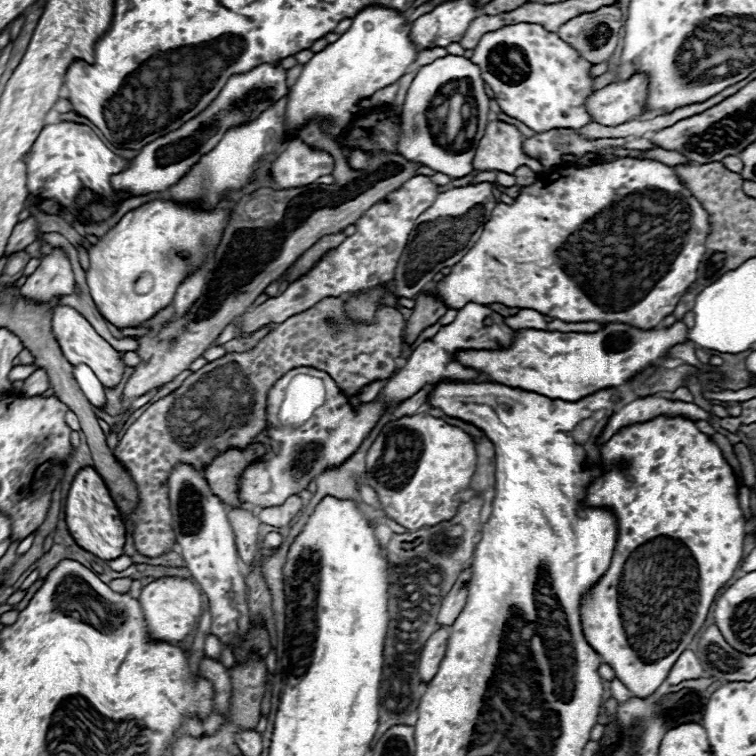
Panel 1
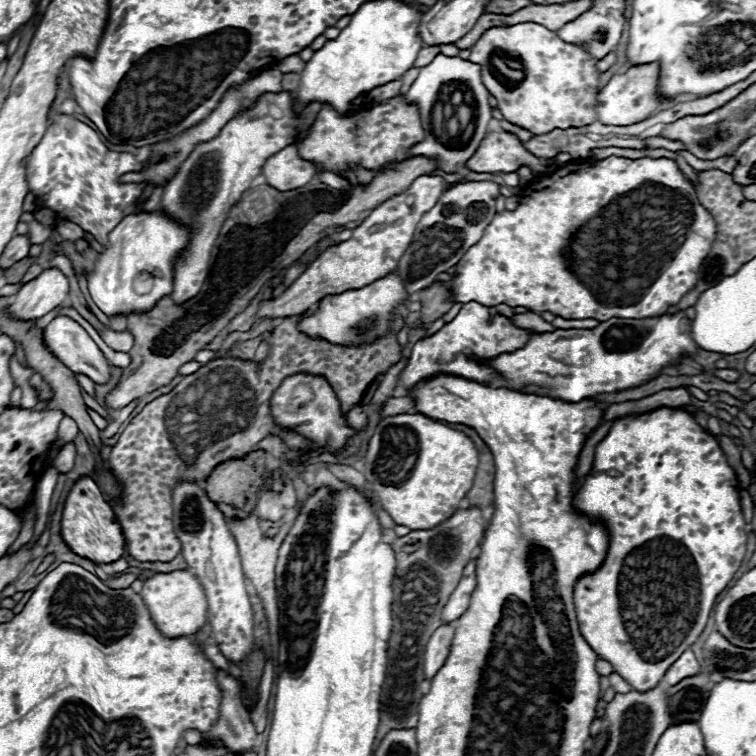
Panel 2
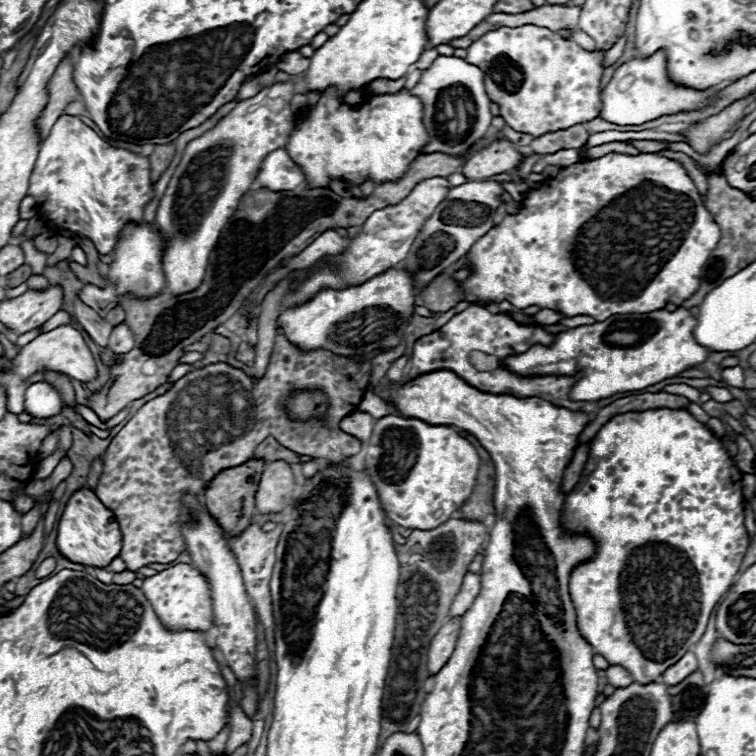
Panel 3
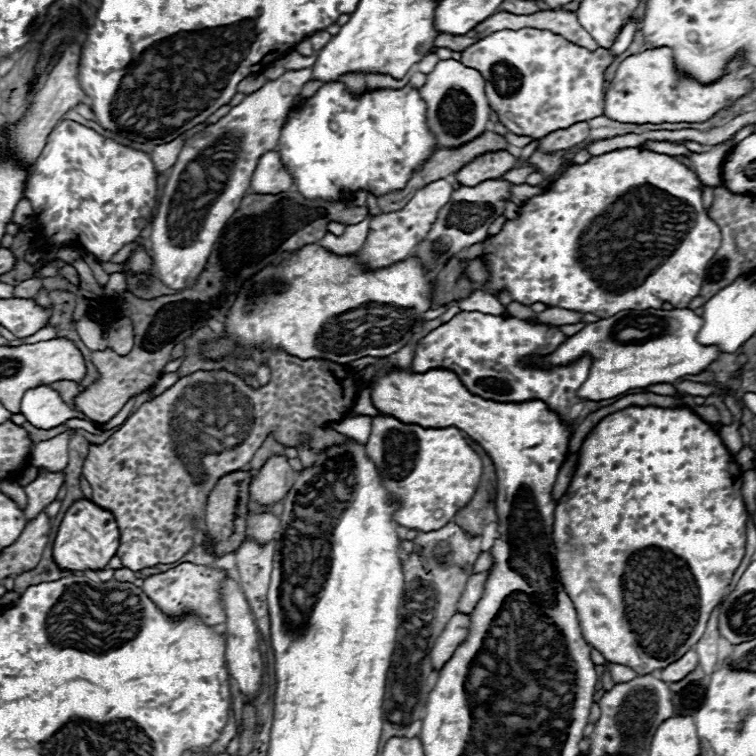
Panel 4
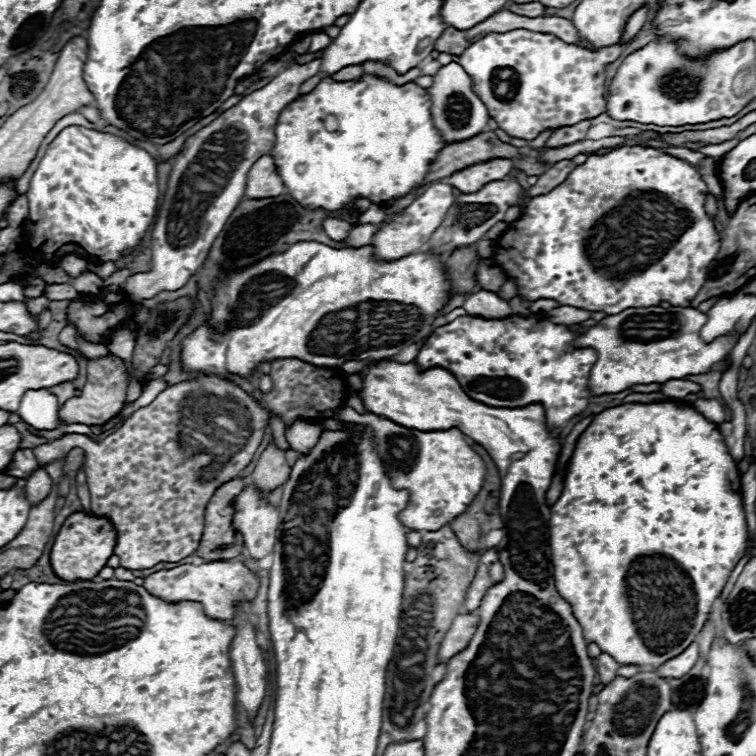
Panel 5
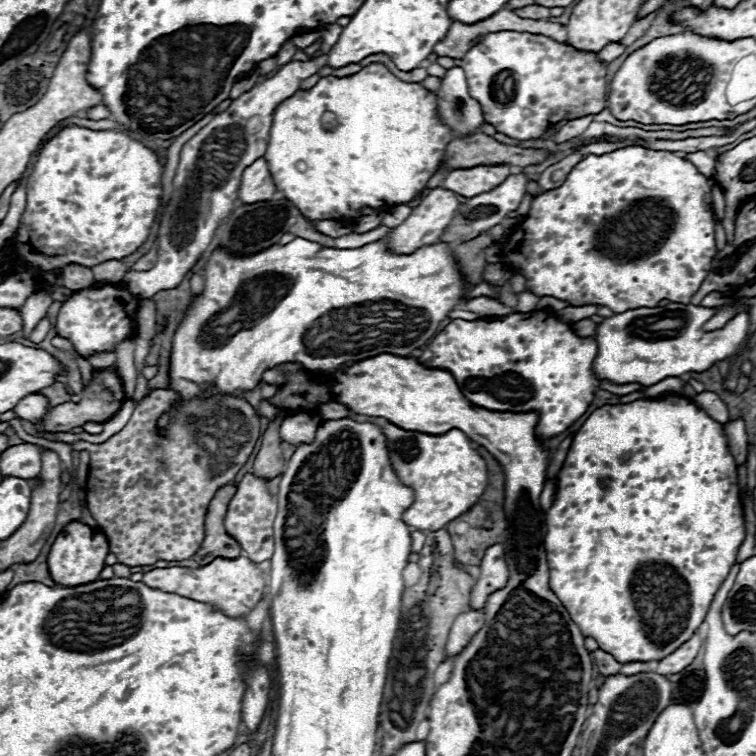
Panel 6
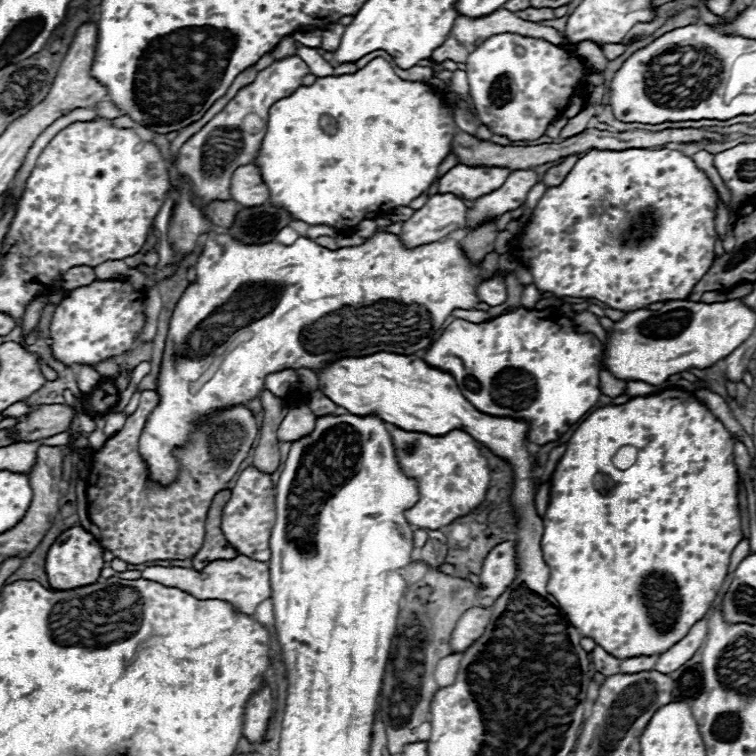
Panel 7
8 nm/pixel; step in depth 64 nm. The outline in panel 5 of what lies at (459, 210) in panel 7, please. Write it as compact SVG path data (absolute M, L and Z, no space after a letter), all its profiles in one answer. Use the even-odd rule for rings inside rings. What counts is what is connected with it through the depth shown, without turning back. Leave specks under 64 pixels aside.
M442 182L432 184L422 196L418 196L406 208L404 214L396 216L394 222L390 222L390 224L378 224L378 232L374 234L374 240L372 240L376 256L384 258L384 260L396 260L396 258L412 254L414 250L420 250L422 244L426 244L430 240L430 236L434 234L434 230L446 218L446 212L450 208L450 204L454 204L454 188L448 186L448 184L442 184Z

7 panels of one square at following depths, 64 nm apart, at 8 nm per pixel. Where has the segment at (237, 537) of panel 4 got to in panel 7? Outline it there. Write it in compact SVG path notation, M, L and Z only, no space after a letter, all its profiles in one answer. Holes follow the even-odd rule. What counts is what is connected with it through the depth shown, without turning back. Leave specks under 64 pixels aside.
M222 490L214 496L212 506L206 516L206 534L204 534L204 544L202 548L192 556L192 568L202 570L206 564L214 560L232 560L236 558L236 550L228 546L222 530L220 530L220 520L222 520L222 510L230 498L230 490Z

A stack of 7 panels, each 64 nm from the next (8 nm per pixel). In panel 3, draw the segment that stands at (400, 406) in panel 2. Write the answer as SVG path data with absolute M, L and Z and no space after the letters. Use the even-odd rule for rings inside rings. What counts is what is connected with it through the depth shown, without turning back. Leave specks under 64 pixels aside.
M366 388L360 404L358 404L358 410L360 412L368 412L370 416L374 418L382 418L382 416L388 416L392 412L396 412L388 402L384 402L380 396L376 396L370 388Z

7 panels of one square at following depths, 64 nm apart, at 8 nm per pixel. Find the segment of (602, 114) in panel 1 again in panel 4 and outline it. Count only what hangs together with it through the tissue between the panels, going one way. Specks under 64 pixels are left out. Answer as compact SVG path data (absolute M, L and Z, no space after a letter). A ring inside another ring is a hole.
M648 48L640 54L628 56L616 70L614 80L610 82L604 98L606 108L604 116L616 122L632 124L662 124L662 122L704 122L718 114L720 110L730 108L744 92L738 90L738 72L742 70L742 60L734 56L730 60L726 74L712 84L698 84L698 80L676 70L672 48Z

